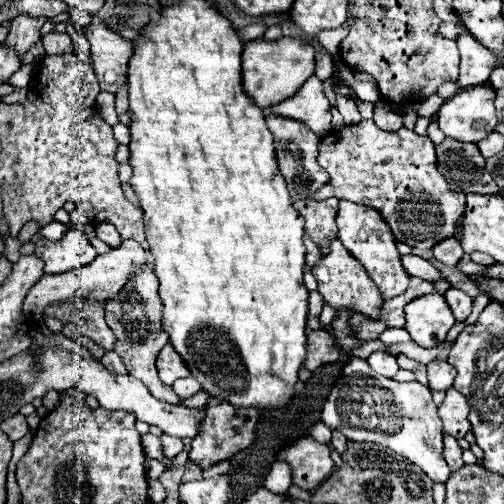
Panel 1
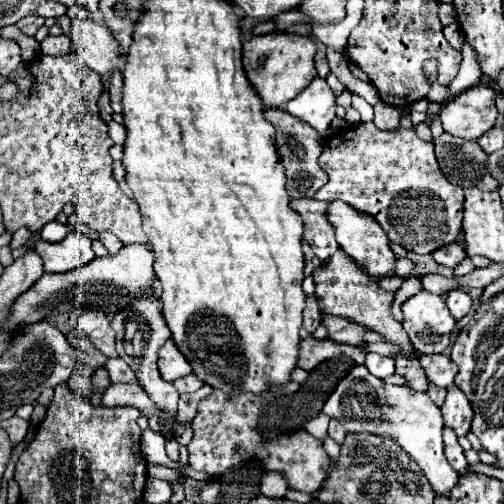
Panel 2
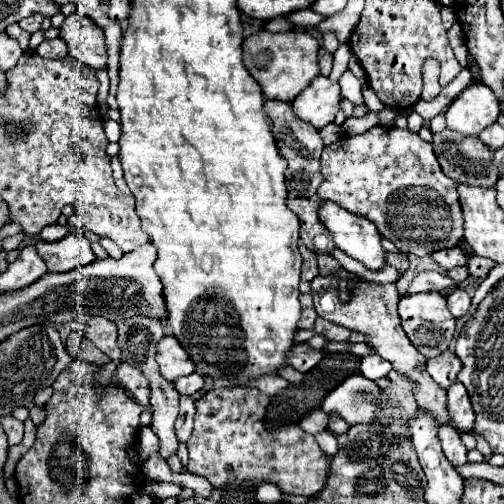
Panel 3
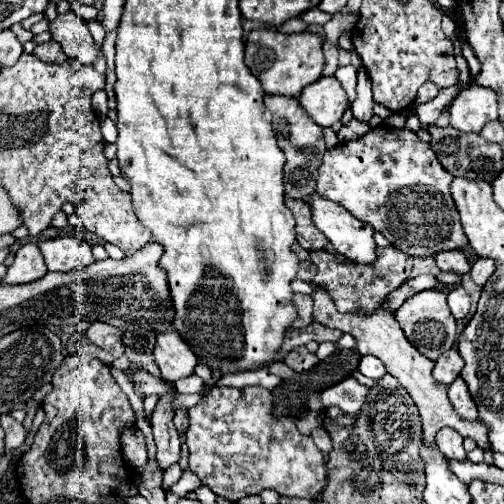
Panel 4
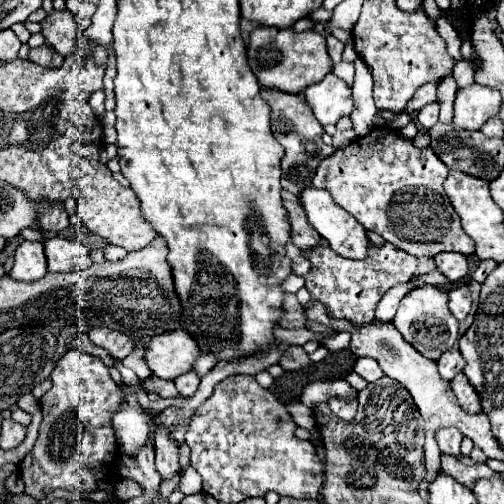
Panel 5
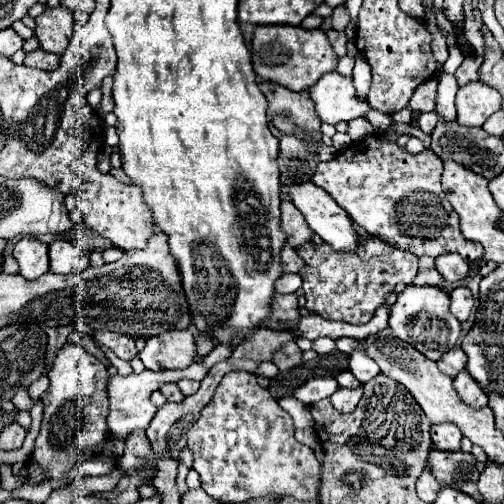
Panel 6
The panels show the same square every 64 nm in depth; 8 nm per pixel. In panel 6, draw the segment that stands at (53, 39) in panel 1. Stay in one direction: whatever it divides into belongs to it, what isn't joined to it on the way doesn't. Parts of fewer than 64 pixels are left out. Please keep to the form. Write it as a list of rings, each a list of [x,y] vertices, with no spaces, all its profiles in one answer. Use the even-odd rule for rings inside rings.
[[[38,48],[38,50],[32,50],[30,54],[26,54],[24,64],[32,66],[32,68],[42,68],[42,70],[56,70],[60,64],[60,56]]]

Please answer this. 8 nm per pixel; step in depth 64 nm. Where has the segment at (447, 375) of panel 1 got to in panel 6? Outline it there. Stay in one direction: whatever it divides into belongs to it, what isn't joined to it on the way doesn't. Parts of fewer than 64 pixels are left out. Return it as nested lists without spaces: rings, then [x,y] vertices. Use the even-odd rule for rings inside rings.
[[[456,346],[456,348],[450,348],[448,352],[444,352],[444,356],[436,364],[446,376],[454,378],[466,366],[466,354],[462,348]]]

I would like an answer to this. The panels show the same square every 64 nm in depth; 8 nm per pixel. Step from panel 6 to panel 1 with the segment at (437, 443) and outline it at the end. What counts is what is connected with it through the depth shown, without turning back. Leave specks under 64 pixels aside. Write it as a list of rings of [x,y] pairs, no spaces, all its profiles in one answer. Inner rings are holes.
[[[444,436],[444,458],[448,462],[448,466],[454,470],[454,468],[460,468],[464,462],[462,462],[462,448],[458,446],[456,438],[452,436]]]

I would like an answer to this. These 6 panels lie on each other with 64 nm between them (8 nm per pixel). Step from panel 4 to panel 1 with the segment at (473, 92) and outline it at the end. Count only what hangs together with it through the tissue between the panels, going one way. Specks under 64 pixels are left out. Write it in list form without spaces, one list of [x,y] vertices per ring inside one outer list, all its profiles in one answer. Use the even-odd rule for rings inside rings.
[[[472,86],[472,88],[460,90],[454,98],[446,100],[436,116],[442,134],[460,142],[474,142],[474,144],[486,138],[490,132],[496,130],[496,124],[498,124],[494,96],[496,96],[494,90],[488,86]]]

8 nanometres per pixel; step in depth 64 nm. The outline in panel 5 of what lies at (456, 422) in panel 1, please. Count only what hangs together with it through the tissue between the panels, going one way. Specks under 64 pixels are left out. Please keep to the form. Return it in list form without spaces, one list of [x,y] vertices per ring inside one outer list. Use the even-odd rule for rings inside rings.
[[[460,374],[450,382],[450,388],[460,404],[460,408],[464,408],[468,414],[478,414],[480,412],[480,398],[476,398],[476,392],[472,388],[472,384],[468,384],[466,376]]]

